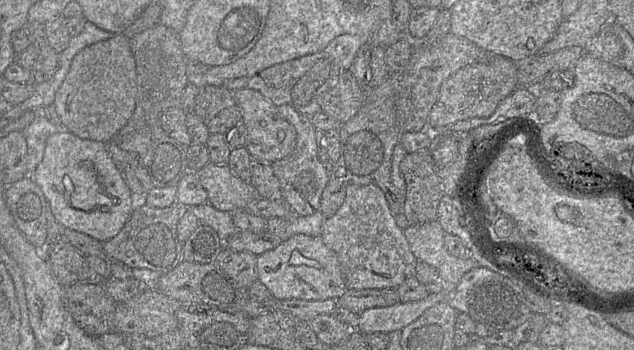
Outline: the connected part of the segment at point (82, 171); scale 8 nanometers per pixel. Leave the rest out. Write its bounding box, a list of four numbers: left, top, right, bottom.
[68,163,113,211]

